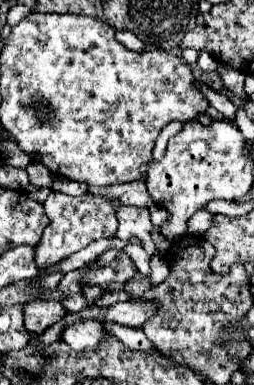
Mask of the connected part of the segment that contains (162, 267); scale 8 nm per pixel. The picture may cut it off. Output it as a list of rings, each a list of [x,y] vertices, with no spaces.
[[[154,256],[152,260],[150,260],[150,268],[152,268],[152,276],[150,276],[150,288],[156,288],[160,282],[164,282],[166,278],[168,278],[168,274],[170,274],[170,270],[168,270],[168,266],[158,258],[158,256]]]

